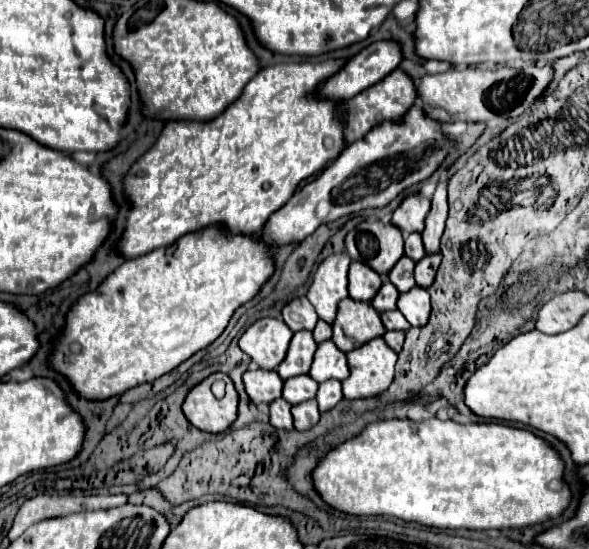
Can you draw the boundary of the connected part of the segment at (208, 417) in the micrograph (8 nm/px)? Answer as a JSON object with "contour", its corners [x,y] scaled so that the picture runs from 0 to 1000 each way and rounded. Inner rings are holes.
{"contour":[[[377,678],[357,681],[340,699],[333,699],[319,714],[319,721],[309,736],[309,750],[312,750],[316,765],[326,776],[333,776],[336,783],[346,783],[357,791],[387,783],[390,772],[401,765],[401,743],[404,743],[404,714],[401,714],[390,685],[384,685]],[[367,689],[377,689],[384,696],[384,718],[377,729],[370,729],[357,710],[357,703]]]}

